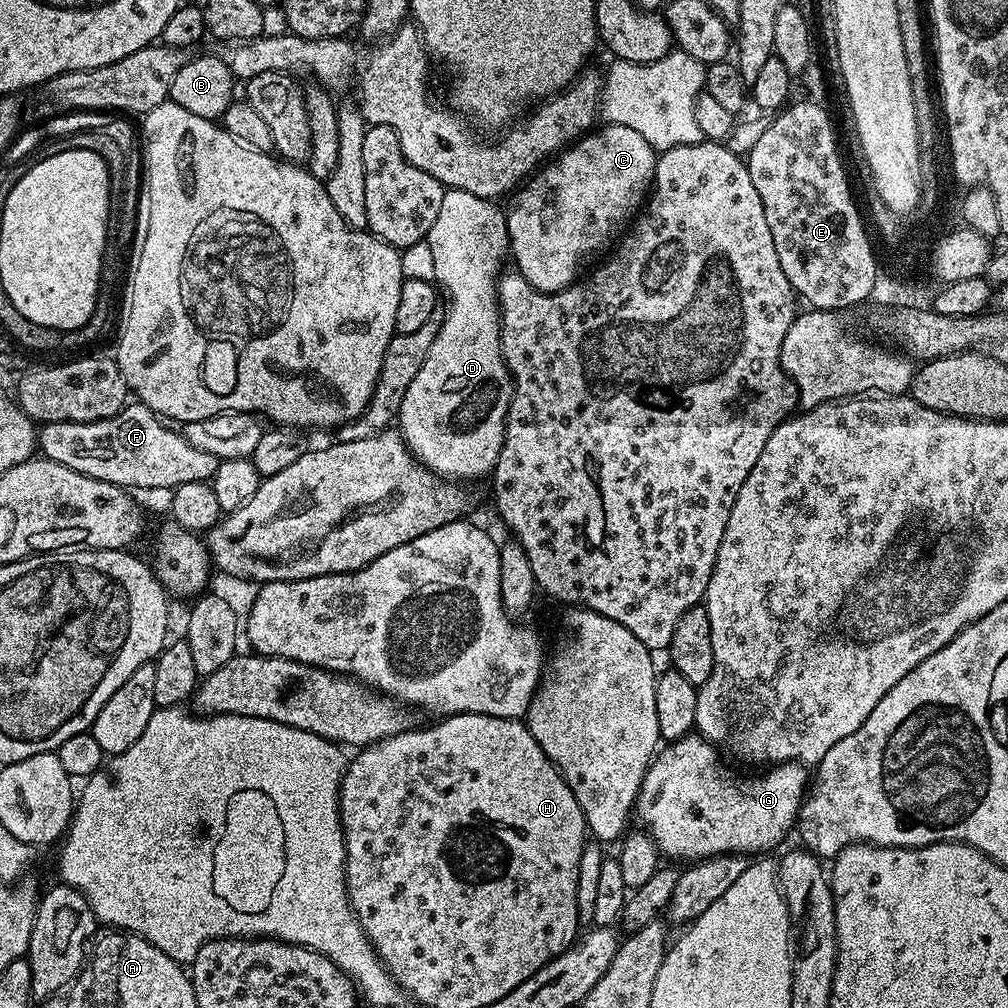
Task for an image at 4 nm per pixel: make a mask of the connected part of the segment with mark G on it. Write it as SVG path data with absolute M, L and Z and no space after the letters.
M689 734L673 740L657 751L642 778L640 792L634 805L639 827L651 836L661 857L683 862L705 860L708 856L729 854L764 854L767 848L780 844L788 831L798 824L800 806L806 799L810 772L799 762L789 762L769 767L761 776L739 776L720 761L717 745L699 734Z

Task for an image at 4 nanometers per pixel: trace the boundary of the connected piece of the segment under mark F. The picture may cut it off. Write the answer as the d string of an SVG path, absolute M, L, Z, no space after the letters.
M132 402L105 420L44 424L38 432L38 448L45 460L70 466L78 474L117 484L125 490L136 487L171 490L186 486L186 482L211 481L219 468L219 458L198 450L198 446L190 446L184 435L172 428L175 427L166 426L145 404Z

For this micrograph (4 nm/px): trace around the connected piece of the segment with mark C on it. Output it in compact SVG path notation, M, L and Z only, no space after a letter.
M605 123L581 136L571 146L565 147L555 159L545 163L519 189L520 197L512 212L510 208L507 213L508 243L510 256L516 259L515 271L520 272L526 282L540 292L561 292L576 283L584 260L598 255L608 243L611 245L612 236L619 237L641 211L656 179L657 155L656 149L646 142L646 138L642 138L642 134L638 134L638 130Z

